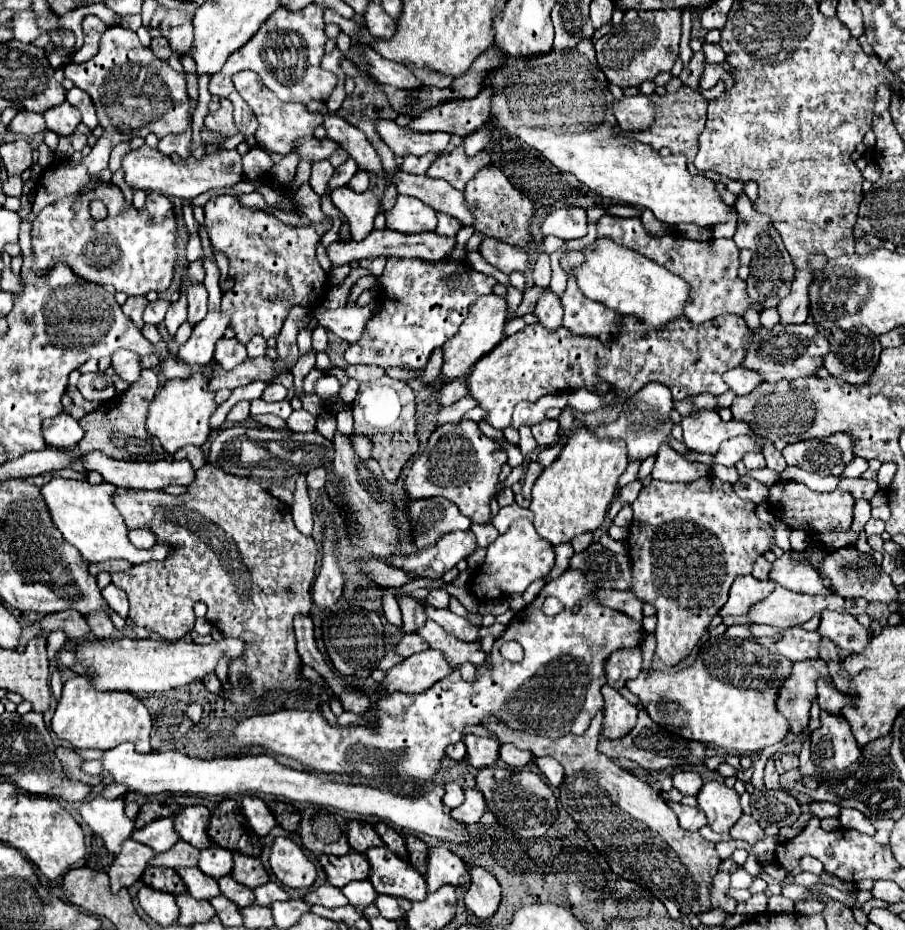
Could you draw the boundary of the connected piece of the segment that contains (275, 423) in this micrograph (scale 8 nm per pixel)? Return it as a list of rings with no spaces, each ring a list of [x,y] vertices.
[[[258,415],[254,419],[260,421],[264,427],[270,427],[270,429],[288,429],[286,421],[280,419],[280,417],[274,417],[274,415]]]

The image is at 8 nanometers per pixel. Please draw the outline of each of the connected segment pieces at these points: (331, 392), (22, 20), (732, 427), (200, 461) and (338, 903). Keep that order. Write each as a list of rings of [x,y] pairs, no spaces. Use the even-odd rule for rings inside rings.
[[[322,375],[320,381],[316,381],[316,395],[322,397],[324,401],[328,401],[332,397],[338,397],[338,391],[340,391],[340,383],[338,383],[336,377]]]
[[[30,9],[16,11],[12,17],[12,23],[14,23],[14,39],[18,39],[22,43],[32,43],[34,39],[38,39],[42,35],[42,31],[36,25],[36,17]]]
[[[700,411],[694,415],[688,415],[682,419],[684,429],[684,441],[690,449],[716,455],[722,441],[732,439],[736,435],[748,435],[754,437],[758,445],[764,445],[764,441],[758,441],[758,435],[752,431],[752,427],[746,421],[728,421],[724,423],[716,411]]]
[[[182,447],[176,455],[174,455],[176,461],[180,459],[188,459],[192,463],[194,469],[200,469],[204,463],[206,463],[206,457],[204,457],[204,451],[200,447]]]
[[[330,883],[310,891],[304,901],[308,905],[322,905],[322,907],[328,907],[328,909],[336,909],[336,907],[344,907],[348,905],[348,899],[344,897],[344,893],[338,889],[338,887],[332,887]]]

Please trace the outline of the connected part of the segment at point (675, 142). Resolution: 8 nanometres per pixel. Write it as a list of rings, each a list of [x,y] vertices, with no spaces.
[[[682,85],[676,93],[666,93],[666,95],[652,95],[650,103],[656,107],[656,115],[654,115],[654,123],[638,133],[626,133],[620,127],[616,127],[614,131],[618,131],[618,135],[626,135],[626,137],[634,137],[640,143],[650,145],[654,151],[660,151],[662,147],[668,147],[672,151],[672,155],[686,155],[688,159],[688,171],[694,175],[698,173],[694,167],[694,153],[698,151],[698,135],[704,129],[704,119],[706,119],[706,99],[700,95],[700,91],[690,89],[688,85]]]

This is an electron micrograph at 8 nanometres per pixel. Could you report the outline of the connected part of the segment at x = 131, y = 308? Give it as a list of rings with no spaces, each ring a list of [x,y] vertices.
[[[128,297],[128,301],[122,305],[122,311],[134,321],[136,327],[142,327],[142,309],[148,305],[144,297]]]

